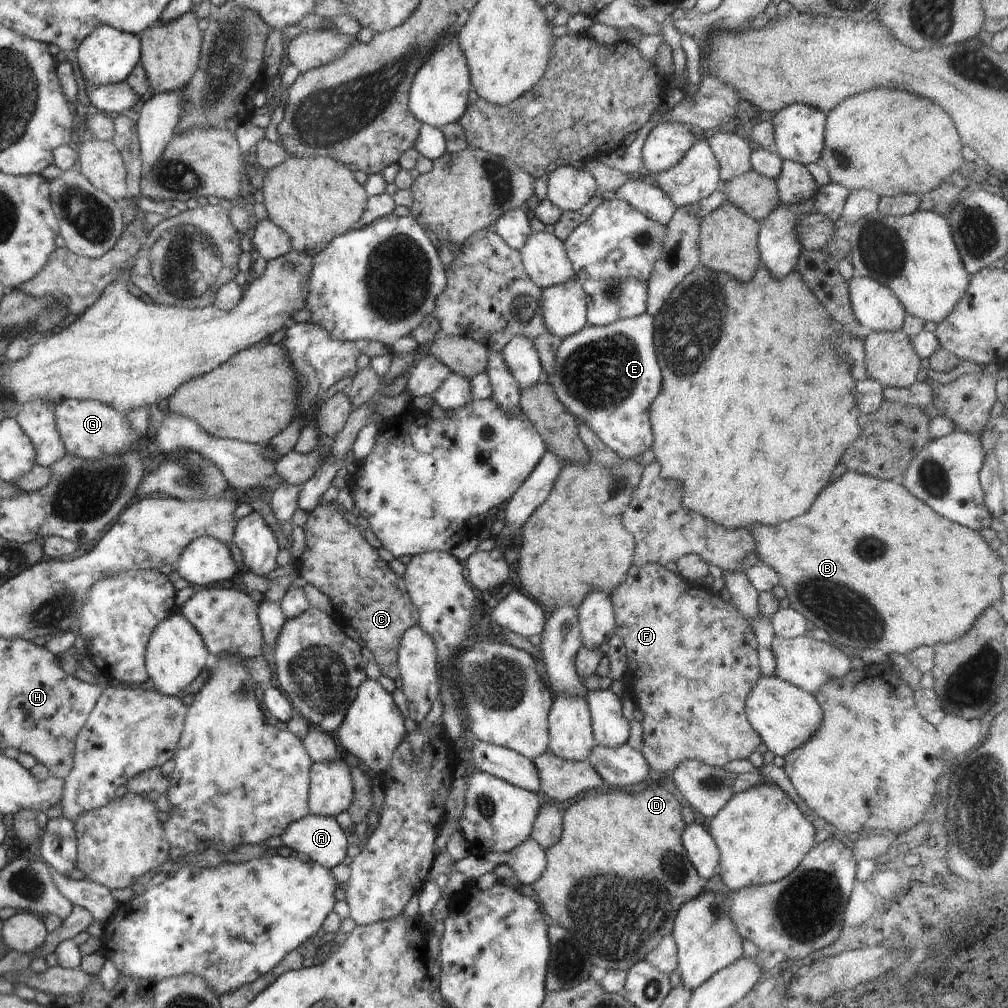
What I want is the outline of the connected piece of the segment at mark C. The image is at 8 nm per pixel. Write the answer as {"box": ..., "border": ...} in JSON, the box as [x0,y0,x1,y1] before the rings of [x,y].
{"box":[294,502,419,680],"border":[[[336,502],[319,505],[308,513],[308,520],[304,524],[306,534],[306,549],[300,556],[300,560],[294,560],[295,568],[299,576],[305,578],[309,584],[316,586],[320,592],[326,594],[335,611],[350,619],[350,625],[360,638],[367,644],[367,648],[374,653],[372,662],[376,662],[380,674],[398,680],[398,648],[406,630],[418,625],[419,612],[416,610],[407,592],[405,579],[393,572],[388,563],[380,558],[378,550],[374,549],[361,536],[359,530],[349,524],[341,511],[343,508]]]}

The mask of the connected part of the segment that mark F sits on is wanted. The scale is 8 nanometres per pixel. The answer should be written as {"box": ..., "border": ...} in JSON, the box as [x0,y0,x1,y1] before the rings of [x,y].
{"box":[610,564,763,785],"border":[[[644,564],[642,567],[633,565],[628,570],[626,579],[610,594],[610,600],[612,608],[614,608],[614,622],[616,622],[614,634],[622,639],[628,650],[628,672],[624,674],[622,681],[628,696],[634,698],[636,706],[641,712],[643,746],[640,752],[650,768],[652,777],[669,785],[669,778],[676,770],[676,766],[686,760],[696,760],[709,766],[721,768],[731,761],[749,759],[762,742],[747,720],[746,700],[752,692],[752,688],[763,676],[759,666],[756,634],[754,634],[751,622],[744,618],[731,602],[724,602],[719,594],[712,589],[688,583],[660,564]]]}

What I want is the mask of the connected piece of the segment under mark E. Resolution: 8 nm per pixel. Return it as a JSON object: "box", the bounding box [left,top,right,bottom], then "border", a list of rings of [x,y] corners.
{"box":[547,313,662,460],"border":[[[647,313],[619,319],[605,326],[584,326],[579,332],[562,339],[555,355],[555,370],[548,373],[547,382],[554,388],[554,394],[562,402],[562,406],[579,423],[586,424],[622,460],[644,454],[651,450],[654,442],[649,413],[652,400],[662,388],[660,366],[654,354],[654,330],[653,317]]]}

